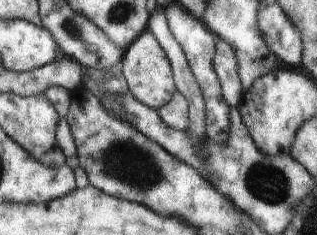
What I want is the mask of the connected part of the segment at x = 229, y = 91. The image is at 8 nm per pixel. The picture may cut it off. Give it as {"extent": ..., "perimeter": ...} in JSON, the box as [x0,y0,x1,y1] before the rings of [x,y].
{"extent":[213,38,245,108],"perimeter":[[[217,38],[215,48],[217,48],[217,52],[213,58],[213,66],[215,66],[215,72],[217,72],[219,82],[221,82],[221,94],[231,108],[237,108],[241,104],[241,96],[245,90],[241,84],[241,78],[237,74],[237,66],[239,66],[237,52],[223,38]]]}

